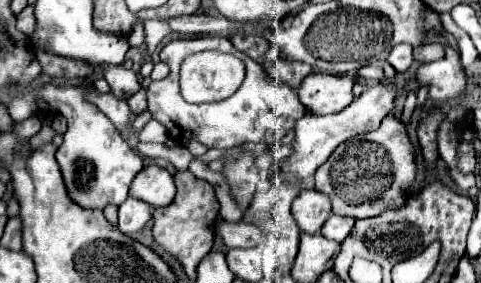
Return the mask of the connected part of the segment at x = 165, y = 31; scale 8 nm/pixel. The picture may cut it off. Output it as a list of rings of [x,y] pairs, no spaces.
[[[146,20],[144,22],[144,36],[146,36],[146,46],[149,54],[152,54],[156,48],[158,48],[158,44],[164,40],[164,38],[168,38],[170,36],[170,26],[168,26],[168,22],[162,22],[162,20]]]

